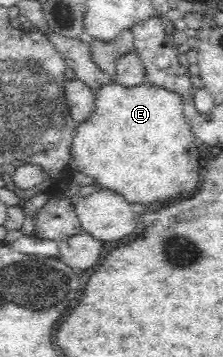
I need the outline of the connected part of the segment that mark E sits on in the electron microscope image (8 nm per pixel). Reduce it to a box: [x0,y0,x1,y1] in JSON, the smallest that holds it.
[70,82,201,204]

